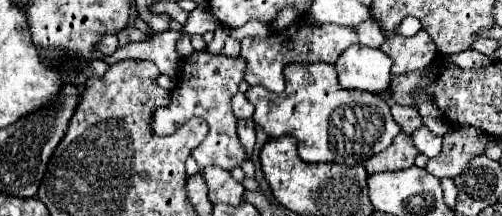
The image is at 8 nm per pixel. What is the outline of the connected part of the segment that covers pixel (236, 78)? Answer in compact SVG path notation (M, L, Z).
M198 51L186 61L182 61L182 69L178 75L176 89L170 91L170 103L162 109L156 109L152 115L152 133L158 137L166 137L168 133L176 131L180 125L184 125L192 117L200 117L210 125L210 133L204 137L204 141L192 151L192 157L196 159L198 167L204 169L208 165L218 165L226 171L232 171L234 167L242 165L246 159L246 151L240 145L240 139L236 135L236 117L232 113L232 97L238 93L238 85L244 79L244 59L242 57L224 57L224 55L210 55L208 51Z

